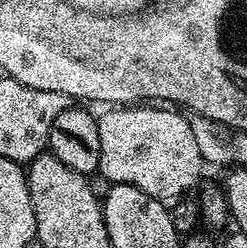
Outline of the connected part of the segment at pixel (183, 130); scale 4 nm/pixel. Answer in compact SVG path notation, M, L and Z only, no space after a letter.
M108 107L103 111L105 113L98 117L98 139L102 143L98 173L105 177L105 182L133 185L165 203L172 203L175 197L192 188L195 190L201 184L200 172L206 169L206 162L198 155L198 142L194 139L194 131L190 131L190 120L183 112L172 107Z

